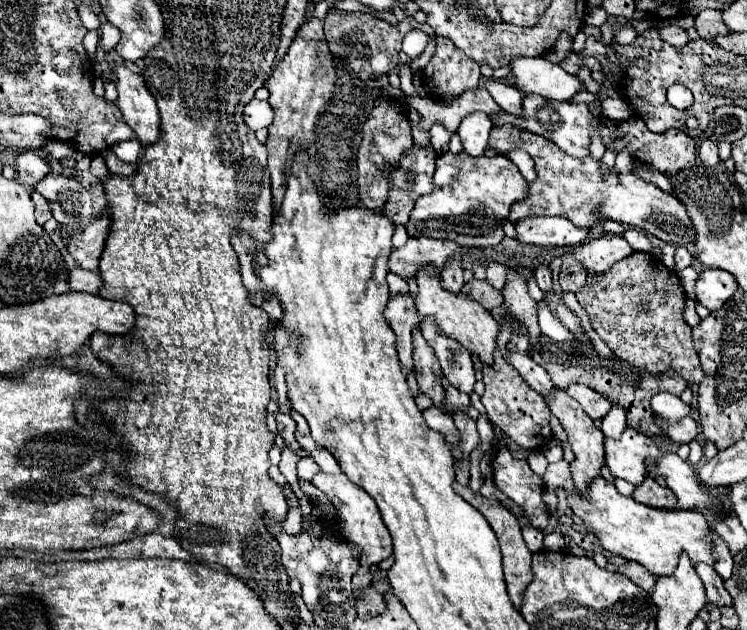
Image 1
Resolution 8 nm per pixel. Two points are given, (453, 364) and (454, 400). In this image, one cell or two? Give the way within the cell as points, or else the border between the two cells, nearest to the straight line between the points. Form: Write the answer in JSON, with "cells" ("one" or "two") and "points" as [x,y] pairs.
{"cells":"two","points":[[442,378],[447,379],[447,381],[451,385],[453,385],[453,387],[456,387],[459,391],[469,394]]}

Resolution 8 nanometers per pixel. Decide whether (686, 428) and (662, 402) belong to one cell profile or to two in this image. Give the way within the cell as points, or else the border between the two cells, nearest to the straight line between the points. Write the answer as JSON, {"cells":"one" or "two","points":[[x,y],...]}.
{"cells":"two","points":[[656,416],[661,416],[661,419],[664,419],[665,421],[667,421],[667,423],[670,424],[678,423],[682,418],[689,416]]}

